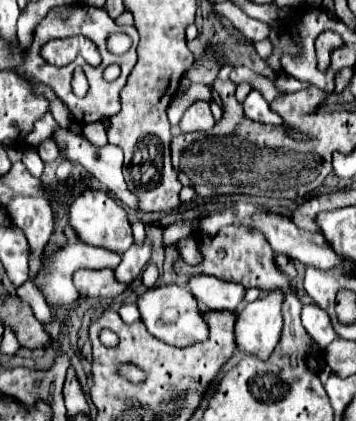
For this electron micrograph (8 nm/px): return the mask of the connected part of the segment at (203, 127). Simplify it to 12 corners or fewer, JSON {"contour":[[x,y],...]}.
{"contour":[[194,101],[180,119],[180,131],[208,131],[214,117],[206,101]]}

